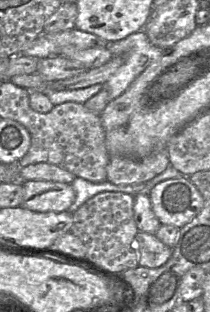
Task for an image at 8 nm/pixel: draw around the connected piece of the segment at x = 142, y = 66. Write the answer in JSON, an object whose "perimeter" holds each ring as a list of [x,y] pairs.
{"perimeter":[[[143,30],[122,40],[108,43],[107,47],[113,56],[120,55],[125,60],[104,84],[109,92],[109,101],[123,94],[130,84],[165,52],[150,42]]]}

